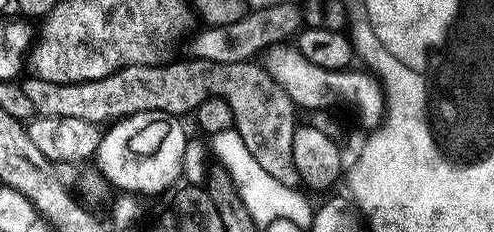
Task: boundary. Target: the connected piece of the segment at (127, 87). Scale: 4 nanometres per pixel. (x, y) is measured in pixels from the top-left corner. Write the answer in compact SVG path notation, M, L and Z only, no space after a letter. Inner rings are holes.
M213 57L178 59L166 65L126 67L109 77L84 83L58 83L27 77L22 80L22 85L25 98L32 103L36 116L81 117L81 121L100 125L136 115L138 111L162 111L172 117L190 116L201 101L212 97L223 99L229 109L233 109L234 130L242 135L249 153L257 157L257 165L261 165L271 177L277 177L277 181L298 188L299 174L293 165L297 109L285 89L281 89L281 85L277 85L277 81L273 81L273 77L269 77L263 66L255 61L218 63Z

